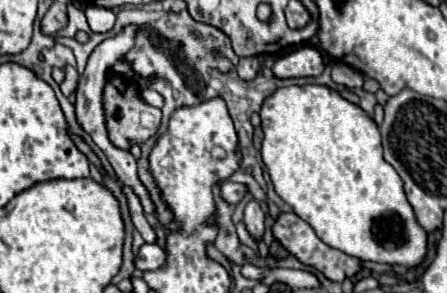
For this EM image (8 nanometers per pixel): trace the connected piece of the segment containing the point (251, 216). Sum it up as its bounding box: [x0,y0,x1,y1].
[243,201,265,241]

